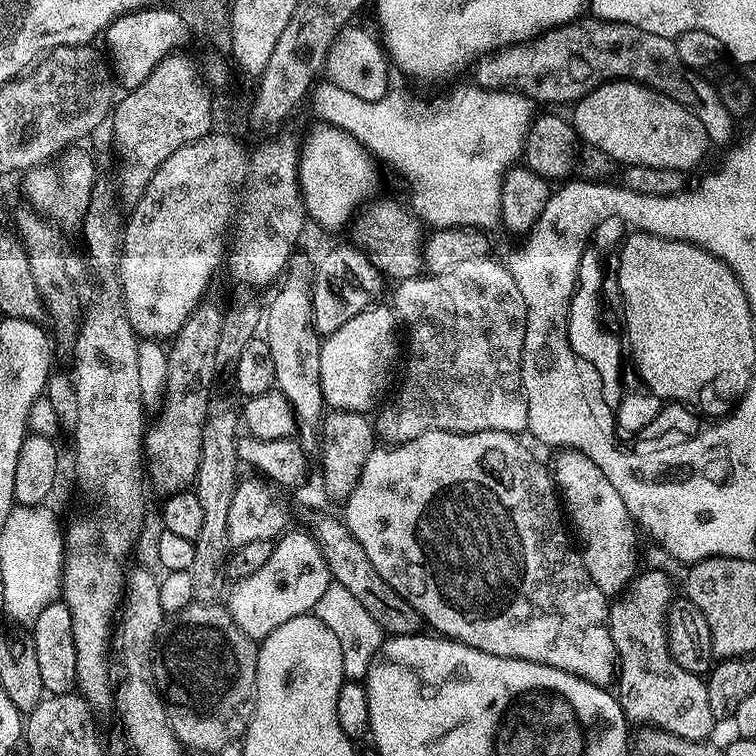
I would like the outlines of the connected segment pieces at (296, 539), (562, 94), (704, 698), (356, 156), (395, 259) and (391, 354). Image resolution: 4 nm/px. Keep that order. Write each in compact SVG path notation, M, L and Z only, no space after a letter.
M308 530L305 532L292 531L285 531L273 543L270 559L256 573L250 574L250 578L235 581L226 596L226 607L228 613L234 618L234 622L246 635L251 636L257 642L263 640L274 630L278 630L278 626L282 626L282 622L290 622L290 618L309 615L322 598L322 594L325 594L327 588L334 582L320 543L312 532Z
M581 18L521 44L497 48L480 56L474 67L477 88L490 92L518 92L537 105L544 104L540 106L572 106L600 84L610 80L633 80L635 84L645 84L666 94L666 98L674 98L674 102L686 106L686 110L690 110L690 114L702 122L713 145L727 145L733 139L734 118L726 106L722 106L722 100L716 93L716 84L708 81L707 75L690 70L686 62L678 58L675 40L662 38L662 34L638 30L638 26Z
M644 570L611 601L608 629L618 661L614 692L620 701L620 709L633 725L652 724L648 726L683 740L704 742L711 737L708 735L714 723L707 683L690 670L682 670L682 666L674 662L668 645L666 621L674 599L672 584L673 577L667 572Z
M319 126L303 141L300 154L300 193L304 198L304 211L307 219L324 228L336 228L339 224L347 225L353 217L354 209L357 209L366 198L364 188L372 184L372 164L374 160L357 140L331 126Z
M369 199L355 213L350 224L351 243L380 271L381 277L388 279L389 276L392 282L408 280L422 272L422 224L405 205L404 208L396 200Z
M365 307L363 312L354 314L346 326L328 336L320 345L321 388L324 390L324 403L329 409L341 408L351 412L371 413L371 408L380 400L380 395L388 388L388 375L396 364L396 328L398 317L391 307Z

